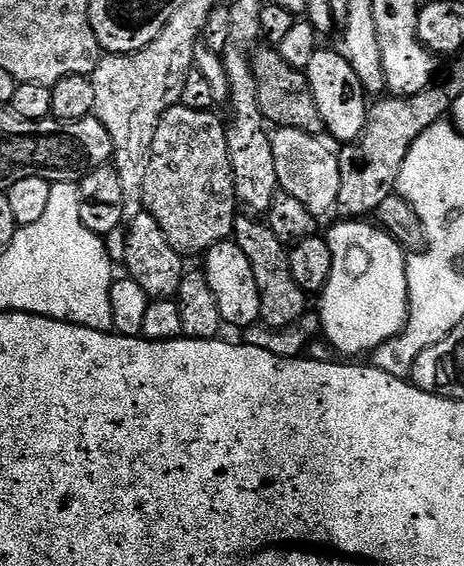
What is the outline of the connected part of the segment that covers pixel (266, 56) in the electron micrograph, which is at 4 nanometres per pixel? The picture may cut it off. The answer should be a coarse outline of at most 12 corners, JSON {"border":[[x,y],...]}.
{"border":[[257,48],[252,70],[269,126],[325,132],[307,76],[279,48]]}

